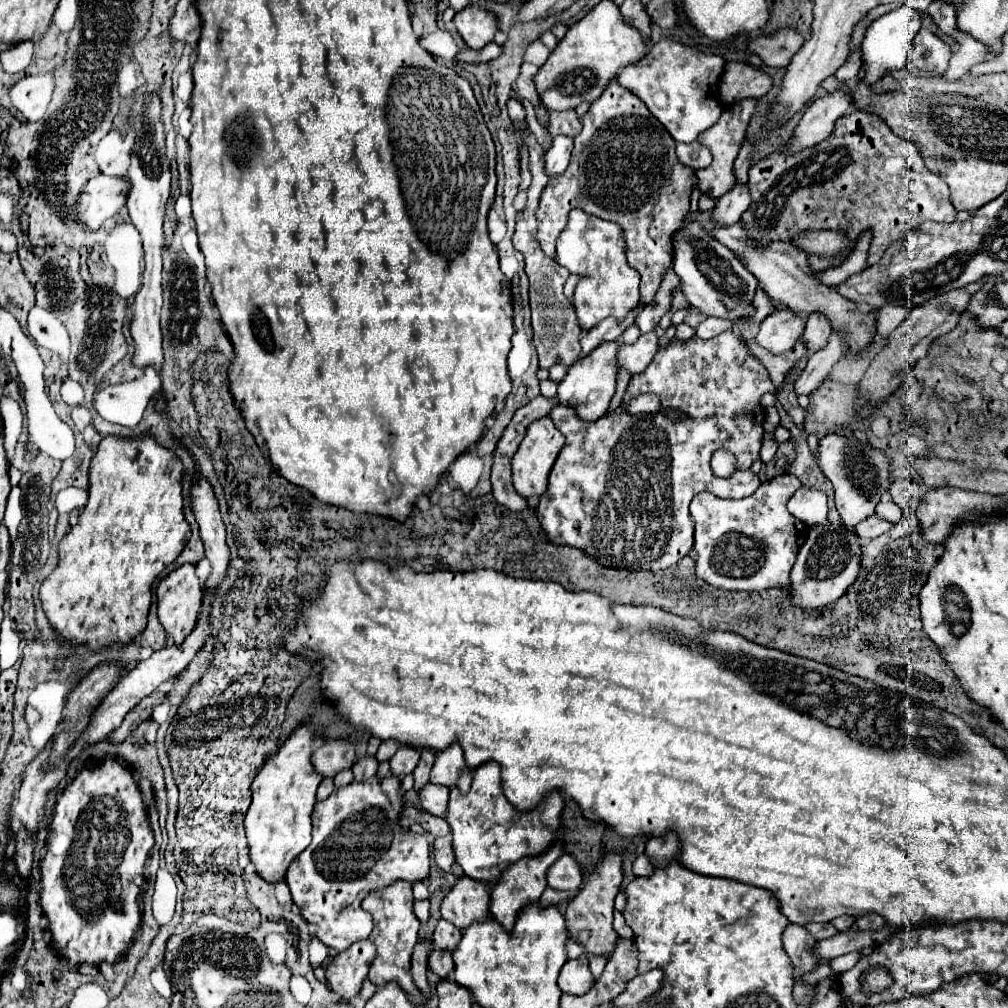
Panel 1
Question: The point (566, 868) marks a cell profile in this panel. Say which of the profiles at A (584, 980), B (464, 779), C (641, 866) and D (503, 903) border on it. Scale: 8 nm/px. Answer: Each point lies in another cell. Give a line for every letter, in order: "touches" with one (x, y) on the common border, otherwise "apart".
A: apart
B: apart
C: apart
D: touches (550, 866)

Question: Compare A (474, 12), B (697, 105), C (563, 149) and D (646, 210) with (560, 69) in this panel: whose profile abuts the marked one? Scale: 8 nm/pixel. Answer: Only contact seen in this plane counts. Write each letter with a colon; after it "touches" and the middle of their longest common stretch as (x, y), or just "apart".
A: apart
B: touches (634, 62)
C: apart
D: touches (604, 89)

